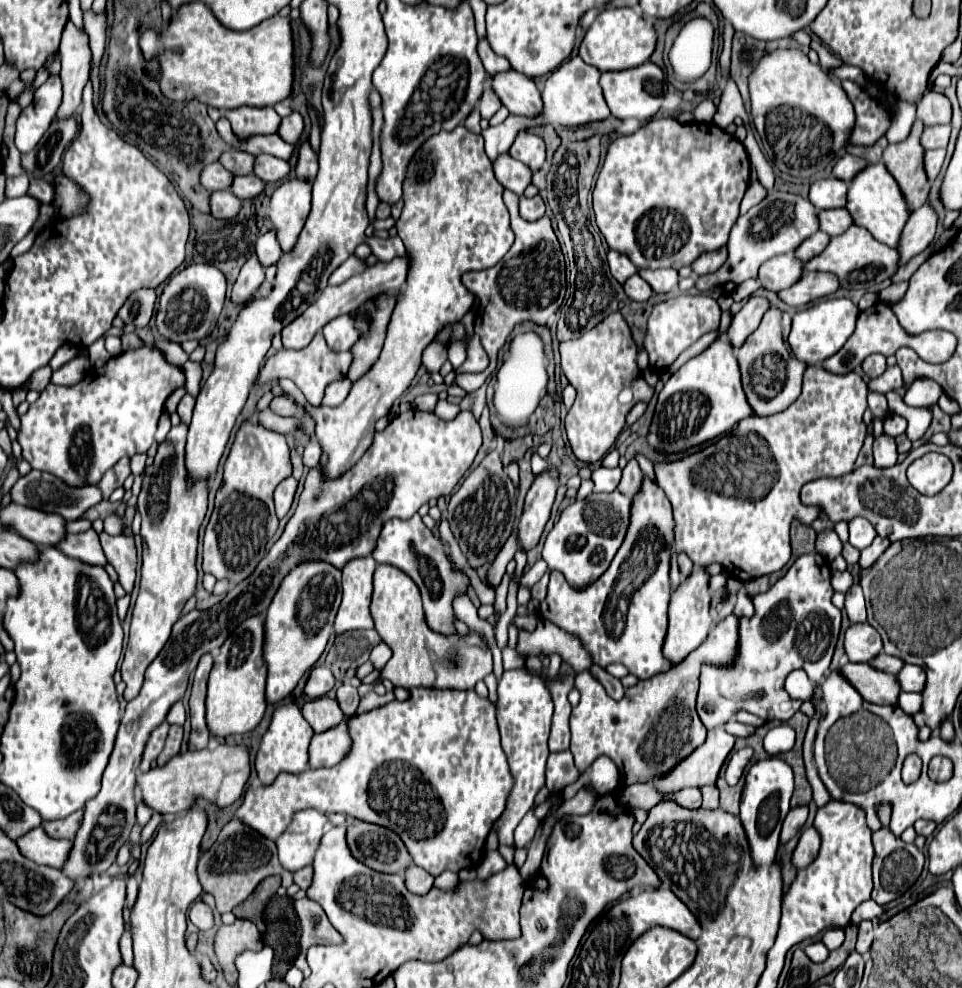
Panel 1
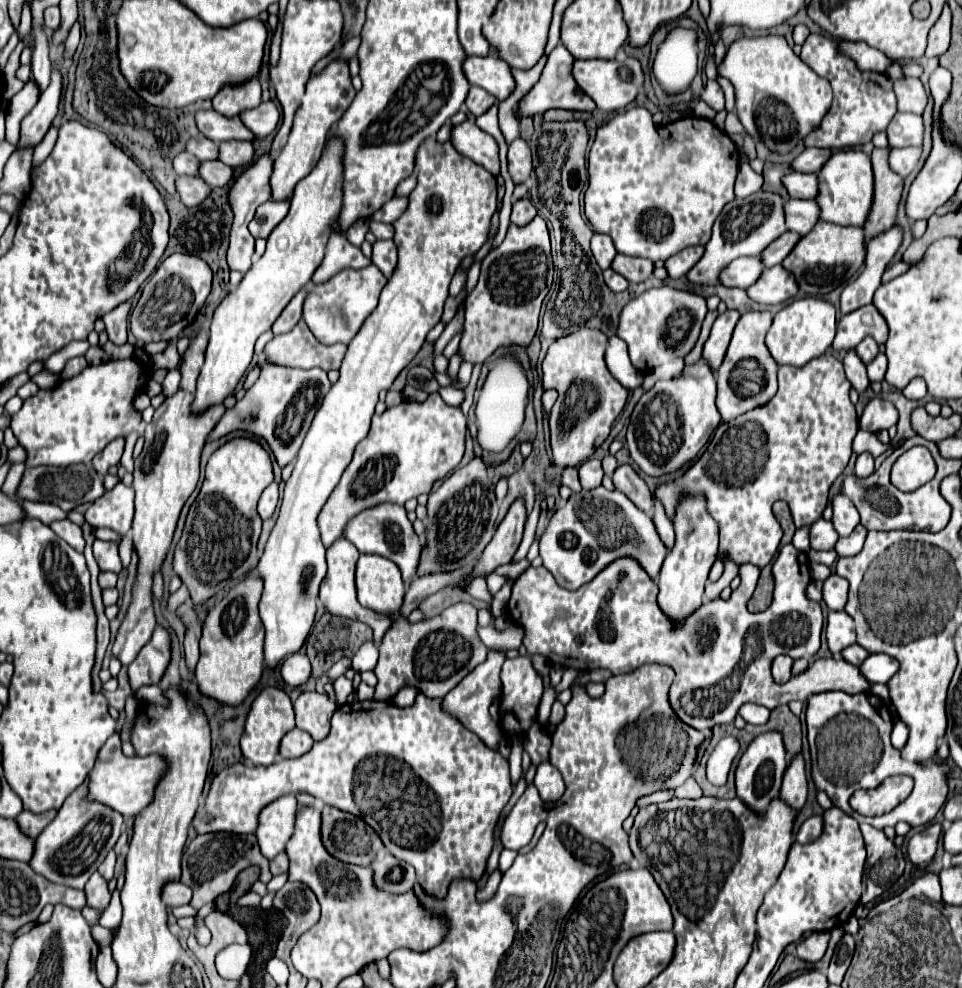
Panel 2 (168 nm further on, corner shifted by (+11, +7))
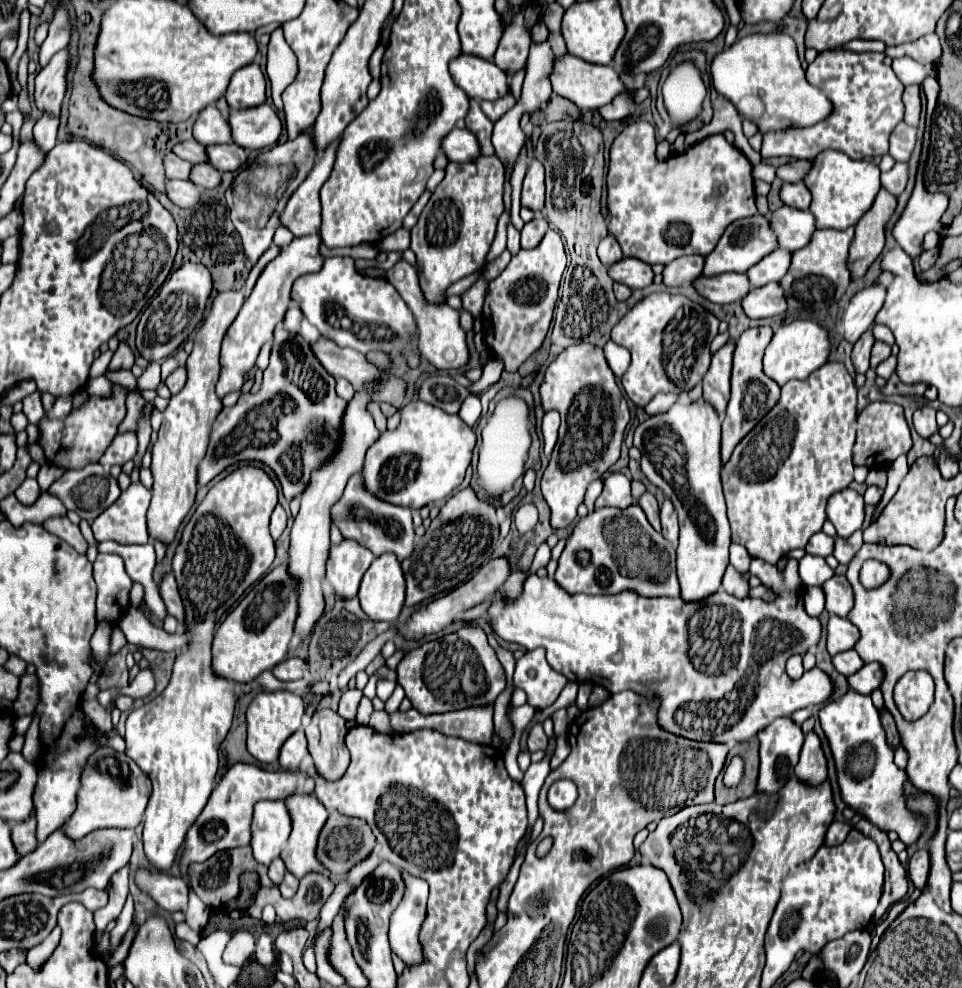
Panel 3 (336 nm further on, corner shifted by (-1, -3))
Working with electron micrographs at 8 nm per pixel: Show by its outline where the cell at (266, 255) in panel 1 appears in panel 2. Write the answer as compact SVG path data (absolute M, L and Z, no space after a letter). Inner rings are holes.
M290 198L288 200L280 200L280 202L276 202L276 200L264 202L256 210L254 220L250 222L252 236L254 238L268 238L268 234L276 228L276 224L286 218L288 208L290 208Z

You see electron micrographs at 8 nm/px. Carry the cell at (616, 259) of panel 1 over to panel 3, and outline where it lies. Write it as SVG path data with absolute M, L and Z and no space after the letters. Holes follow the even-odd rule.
M606 236L600 246L598 246L598 258L604 266L612 266L616 262L620 262L624 256L622 256L622 248L620 244L616 242L614 236Z

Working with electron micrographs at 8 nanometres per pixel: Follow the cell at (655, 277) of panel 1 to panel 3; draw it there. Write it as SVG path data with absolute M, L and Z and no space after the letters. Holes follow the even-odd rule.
M624 258L608 268L608 274L614 282L626 284L632 290L642 290L654 282L654 272L648 264L638 258Z

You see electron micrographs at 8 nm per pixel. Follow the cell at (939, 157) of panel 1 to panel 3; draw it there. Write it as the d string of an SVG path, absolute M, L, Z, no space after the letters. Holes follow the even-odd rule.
M896 162L896 166L882 174L882 186L892 194L902 194L908 184L908 162Z

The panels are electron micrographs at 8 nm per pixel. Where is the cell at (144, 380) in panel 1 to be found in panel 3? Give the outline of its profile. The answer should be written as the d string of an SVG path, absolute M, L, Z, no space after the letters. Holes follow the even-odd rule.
M114 384L112 394L108 398L88 396L88 400L80 408L72 410L64 418L44 416L38 422L38 430L40 430L38 444L44 448L46 460L64 470L96 464L100 456L104 454L104 450L112 444L112 438L116 438L118 434L118 426L126 416L126 396L128 394L130 394L128 388Z

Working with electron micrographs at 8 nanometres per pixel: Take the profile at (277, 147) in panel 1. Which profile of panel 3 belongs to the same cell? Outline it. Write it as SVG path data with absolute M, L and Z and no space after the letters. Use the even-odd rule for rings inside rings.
M208 106L198 114L194 124L194 138L204 144L232 144L232 132L228 120L218 112L216 106Z

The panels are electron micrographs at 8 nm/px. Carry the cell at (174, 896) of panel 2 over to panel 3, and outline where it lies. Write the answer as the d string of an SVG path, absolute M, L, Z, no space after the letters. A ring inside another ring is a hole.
M138 870L136 884L146 890L154 902L166 912L182 912L188 906L188 884L182 878L162 874L156 870Z

